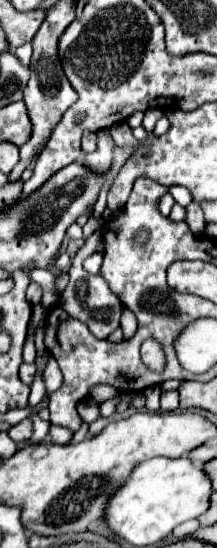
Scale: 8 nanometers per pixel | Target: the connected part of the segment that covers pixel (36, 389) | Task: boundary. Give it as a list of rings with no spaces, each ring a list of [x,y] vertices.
[[[36,375],[34,377],[34,383],[32,383],[32,393],[30,393],[30,401],[28,401],[28,407],[34,409],[44,397],[44,381],[42,381],[42,375]]]

